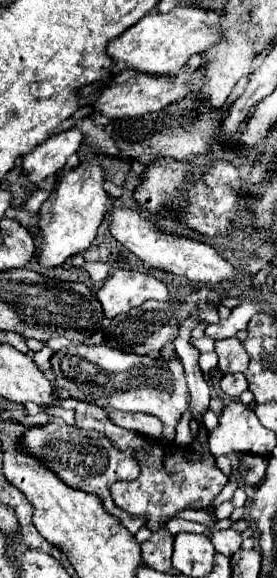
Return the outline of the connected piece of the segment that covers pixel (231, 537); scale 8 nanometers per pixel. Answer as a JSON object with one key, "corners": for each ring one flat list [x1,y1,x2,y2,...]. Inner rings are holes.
{"corners":[[227,528,227,530,211,534,211,542,213,542,213,546,215,546,215,550,219,554,233,556,239,550,239,546,241,546,241,536,233,528]]}

